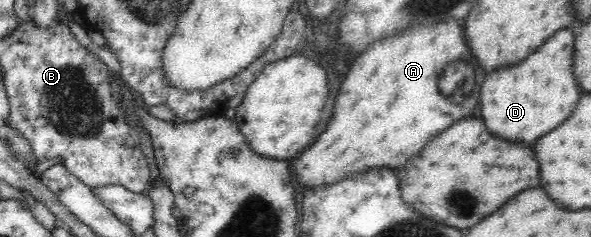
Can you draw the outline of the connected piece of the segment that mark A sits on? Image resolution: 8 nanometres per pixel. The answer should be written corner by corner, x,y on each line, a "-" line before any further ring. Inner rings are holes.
453,20
441,24
413,26
405,32
375,41
367,50
353,60
346,73
339,94
335,98
333,114
325,132
303,150
295,160
288,161
291,177
298,186
316,189
335,184
337,180
363,173
367,169
388,168
398,170
407,164
409,156
418,157
424,146
440,132
469,116
477,98
471,94
465,98
465,108
455,108
439,91
439,77
448,64
457,61
474,61
473,53
463,36
463,27

